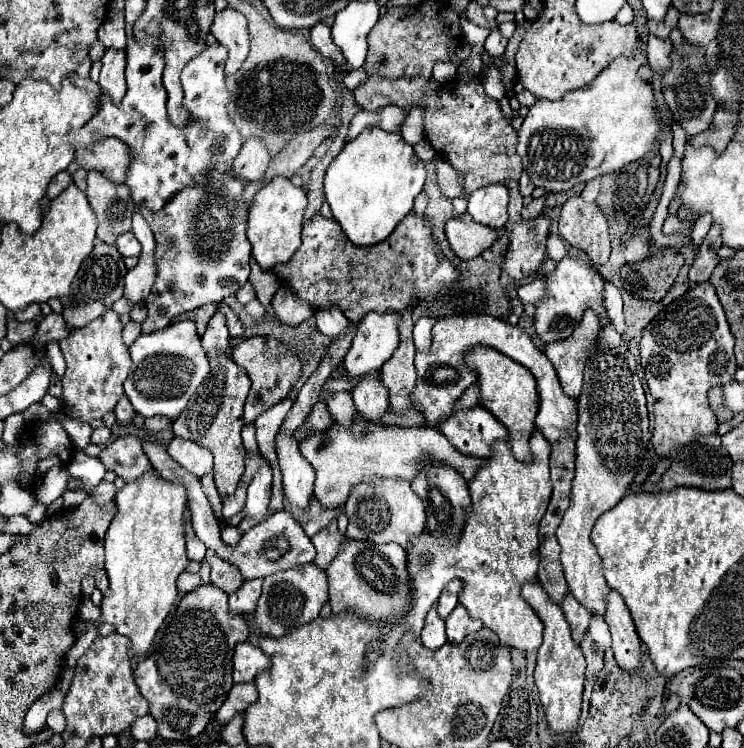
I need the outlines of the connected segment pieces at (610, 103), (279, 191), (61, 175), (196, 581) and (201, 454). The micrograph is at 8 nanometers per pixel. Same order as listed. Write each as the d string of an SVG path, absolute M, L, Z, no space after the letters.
M638 40L632 58L618 58L618 60L610 62L610 64L600 72L600 76L596 76L596 78L594 78L590 84L586 84L584 88L572 90L572 92L568 92L566 96L562 96L560 100L536 100L536 104L530 106L530 112L528 112L528 116L524 118L522 128L518 130L518 144L516 144L516 150L518 150L518 154L522 156L524 170L530 174L530 180L532 180L536 186L542 186L546 192L562 192L562 190L572 188L572 186L578 184L578 182L590 182L590 180L596 178L596 176L602 176L602 174L608 174L608 172L616 172L616 170L628 166L630 162L644 158L644 156L652 150L654 140L656 140L656 136L658 136L658 132L660 132L660 116L658 116L658 110L656 110L656 100L654 100L652 84L646 80L648 76L650 76L650 68L648 68L648 64L646 64L646 56L644 56L644 50L642 50L642 42Z
M274 176L254 196L248 214L248 240L252 244L252 256L262 270L270 270L276 264L288 262L300 248L300 230L306 208L306 192L302 186L294 186L286 176Z
M64 170L64 172L58 172L58 176L54 176L54 180L50 182L48 190L46 190L46 196L52 200L56 198L64 188L68 188L69 184L72 183L72 176Z
M190 572L180 574L180 578L178 578L178 592L180 594L192 592L196 586L200 586L200 574L190 574Z
M172 438L172 442L168 444L168 454L188 472L196 474L198 478L202 478L204 474L212 472L212 454L190 442L190 440L182 440L182 438Z

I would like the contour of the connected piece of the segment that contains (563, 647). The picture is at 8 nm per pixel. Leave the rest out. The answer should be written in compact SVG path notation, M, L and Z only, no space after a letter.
M528 582L522 586L524 600L534 608L534 612L544 622L544 642L538 648L538 664L536 664L536 686L540 692L540 702L544 706L546 722L552 732L568 732L576 728L580 718L580 704L582 704L582 690L584 690L584 654L580 646L572 640L568 622L564 612L558 604L554 604L540 582Z

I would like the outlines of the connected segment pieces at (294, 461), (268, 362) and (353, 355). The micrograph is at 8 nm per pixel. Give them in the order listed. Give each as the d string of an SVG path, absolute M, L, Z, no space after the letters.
M290 436L276 438L276 452L282 470L282 490L286 500L302 510L308 510L314 492L314 468L300 454L298 442Z
M274 336L244 338L238 346L234 346L232 360L238 366L242 366L246 370L248 378L252 380L252 388L250 388L250 394L248 394L248 400L244 406L244 422L246 424L252 424L264 410L272 408L282 398L286 398L302 372L300 360L284 344L280 344Z
M370 312L358 324L358 334L354 336L352 346L344 356L348 376L364 376L372 370L382 368L382 364L400 344L398 324L400 312Z

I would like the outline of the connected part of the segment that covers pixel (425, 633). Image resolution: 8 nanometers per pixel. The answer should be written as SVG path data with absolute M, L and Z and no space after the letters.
M434 604L434 606L430 608L430 612L426 614L426 624L424 624L422 634L420 634L422 644L424 644L426 648L430 648L430 650L436 650L436 648L440 648L442 644L448 642L446 632L444 632L444 620L438 616L436 608L438 608L438 606Z

